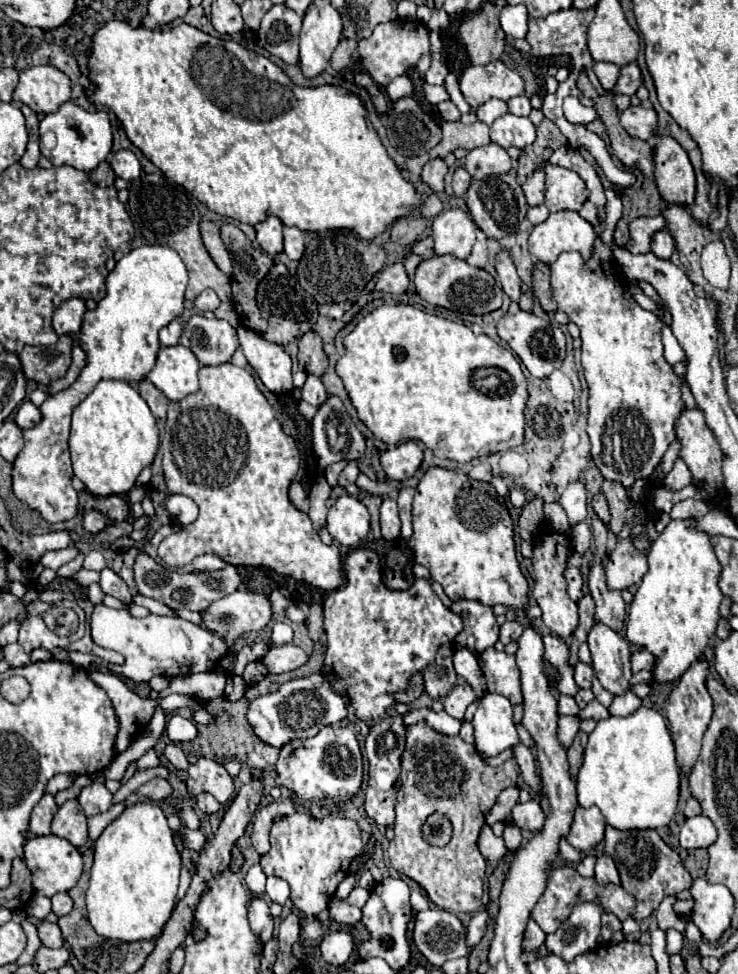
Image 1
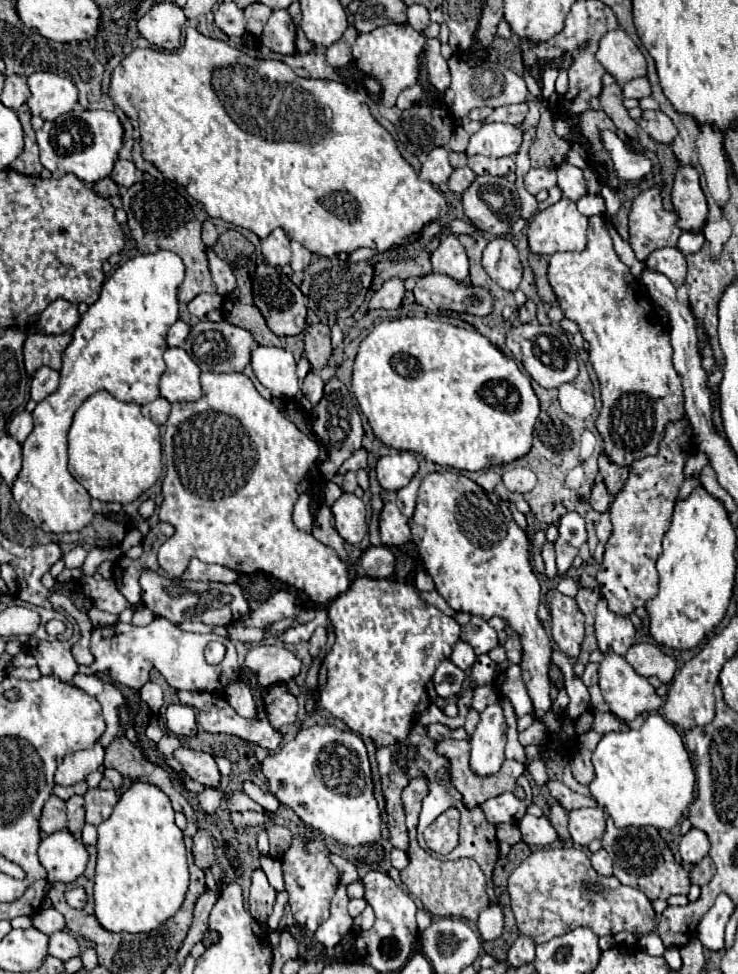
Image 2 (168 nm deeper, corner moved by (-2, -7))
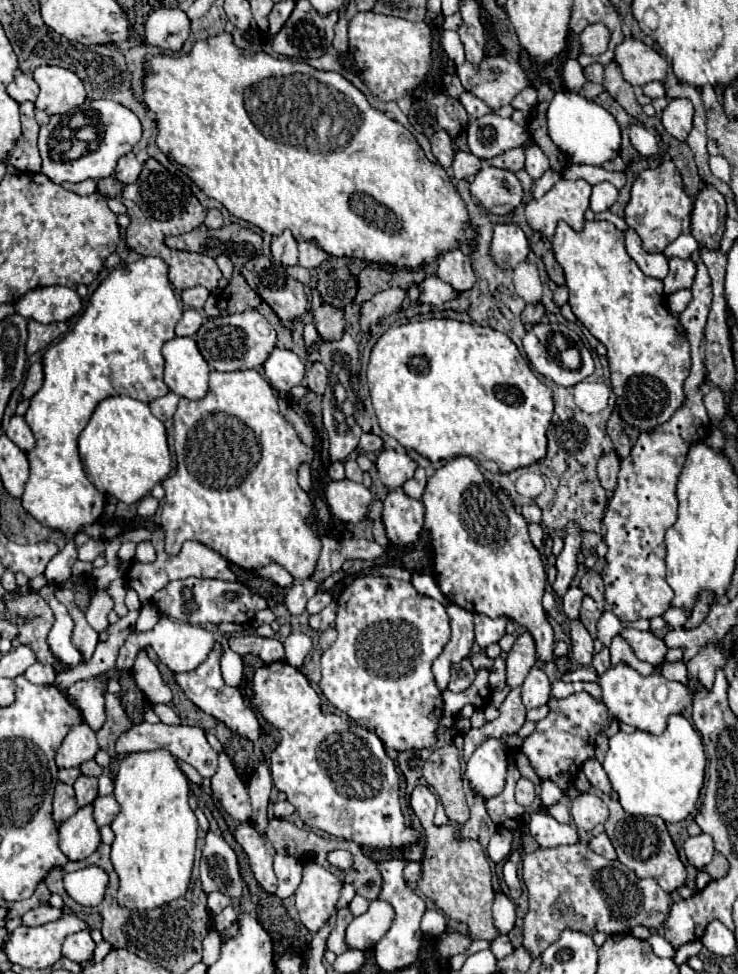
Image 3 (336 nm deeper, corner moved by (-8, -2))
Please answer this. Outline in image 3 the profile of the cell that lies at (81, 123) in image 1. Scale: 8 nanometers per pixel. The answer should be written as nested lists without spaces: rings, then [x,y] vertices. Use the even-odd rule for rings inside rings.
[[[87,100],[81,108],[71,114],[51,116],[47,126],[41,126],[39,132],[39,152],[43,158],[43,174],[49,176],[53,182],[83,182],[87,178],[101,180],[115,172],[117,160],[133,150],[133,146],[141,138],[141,124],[139,118],[125,106],[113,100]],[[71,134],[75,140],[83,142],[83,152],[79,158],[69,160],[67,150],[71,150]]]

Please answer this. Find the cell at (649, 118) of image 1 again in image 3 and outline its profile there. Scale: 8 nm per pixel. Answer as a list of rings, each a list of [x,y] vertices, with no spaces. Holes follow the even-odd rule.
[[[685,98],[671,100],[667,108],[661,114],[661,124],[665,130],[675,136],[677,140],[685,140],[689,130],[691,130],[691,120],[693,120],[693,104]]]

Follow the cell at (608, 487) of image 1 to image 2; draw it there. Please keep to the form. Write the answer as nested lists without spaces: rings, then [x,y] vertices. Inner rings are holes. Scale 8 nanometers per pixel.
[[[599,455],[599,473],[603,475],[603,481],[609,489],[611,495],[619,493],[619,489],[623,487],[623,475],[621,475],[621,467],[615,467],[615,463],[611,463],[611,459],[607,459],[607,455]]]

